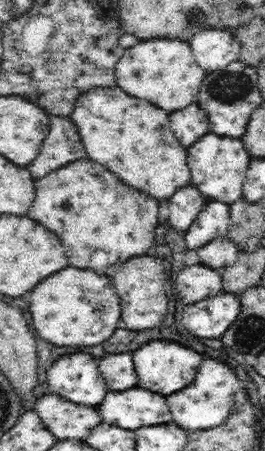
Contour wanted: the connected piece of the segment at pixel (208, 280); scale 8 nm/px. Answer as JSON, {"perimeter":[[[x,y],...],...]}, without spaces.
{"perimeter":[[[198,264],[184,268],[176,278],[176,290],[184,302],[196,302],[223,292],[221,271]]]}

